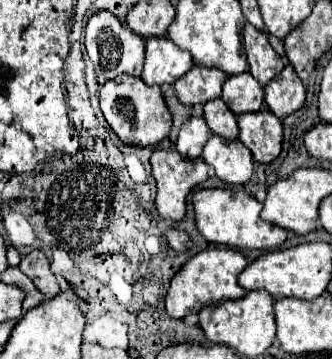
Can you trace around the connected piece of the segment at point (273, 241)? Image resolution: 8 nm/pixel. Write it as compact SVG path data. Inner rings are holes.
M197 189L191 197L195 223L199 233L211 241L221 243L227 247L239 247L243 249L273 249L279 247L287 239L287 231L267 223L259 217L261 203L255 201L245 191L233 191L233 189Z

